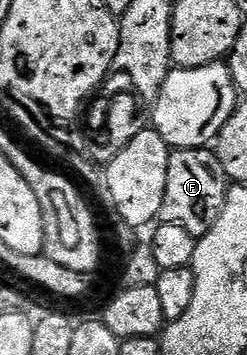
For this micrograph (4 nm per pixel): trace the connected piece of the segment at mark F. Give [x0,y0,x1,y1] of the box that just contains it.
[160,147,230,235]

